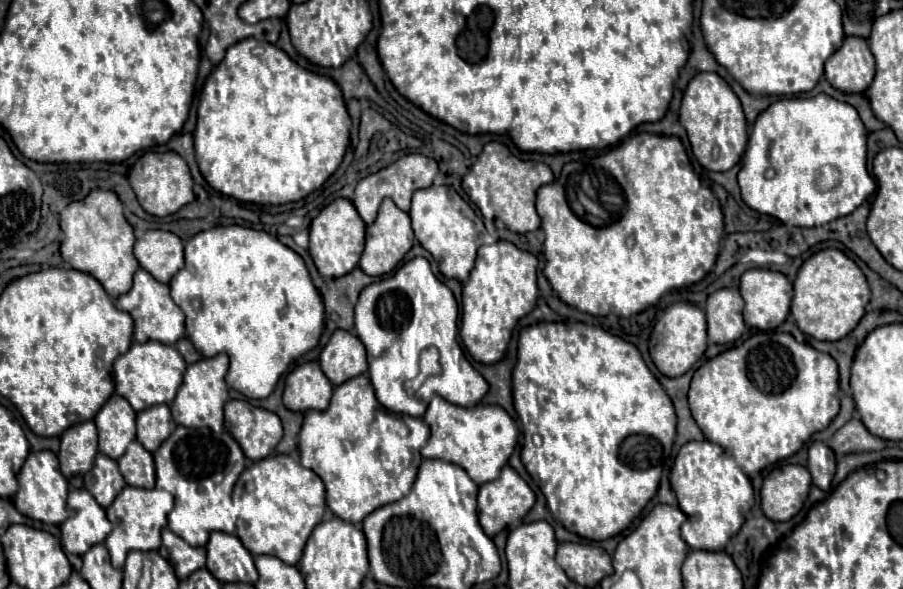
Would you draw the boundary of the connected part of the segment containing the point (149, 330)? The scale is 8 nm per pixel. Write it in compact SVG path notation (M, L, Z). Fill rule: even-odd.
M139 269L133 277L133 287L121 295L115 303L119 311L125 311L133 317L135 323L135 339L139 343L143 341L159 341L165 345L175 345L181 337L185 337L185 313L181 311L179 305L169 295L169 285L157 281L151 277L145 269Z

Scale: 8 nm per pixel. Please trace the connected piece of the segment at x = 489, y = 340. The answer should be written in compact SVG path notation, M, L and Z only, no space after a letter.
M511 241L481 245L475 267L463 285L461 339L479 363L497 363L511 339L515 323L527 315L537 301L537 257L517 249Z

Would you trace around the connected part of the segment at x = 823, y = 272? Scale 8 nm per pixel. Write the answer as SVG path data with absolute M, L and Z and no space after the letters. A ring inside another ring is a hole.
M823 249L801 265L793 282L791 313L805 335L819 341L837 341L855 329L859 319L865 315L869 297L871 291L867 279L857 263L839 249Z

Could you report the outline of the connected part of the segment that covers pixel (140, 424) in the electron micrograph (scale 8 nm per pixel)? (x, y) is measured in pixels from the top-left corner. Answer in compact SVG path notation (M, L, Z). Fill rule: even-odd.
M153 405L137 413L137 441L147 449L155 451L175 429L169 405Z

